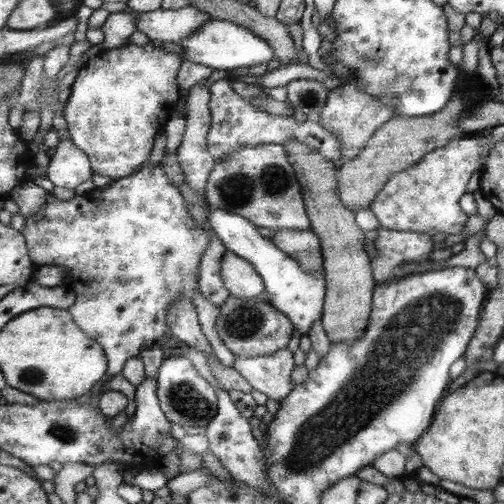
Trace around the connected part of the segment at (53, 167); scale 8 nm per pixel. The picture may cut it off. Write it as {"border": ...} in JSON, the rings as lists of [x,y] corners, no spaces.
{"border":[[[64,140],[56,149],[48,172],[49,181],[54,187],[75,190],[80,184],[93,180],[96,173],[93,163],[82,148],[70,140]]]}

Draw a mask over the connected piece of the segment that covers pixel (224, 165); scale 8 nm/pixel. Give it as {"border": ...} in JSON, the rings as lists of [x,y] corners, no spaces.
{"border":[[[259,145],[239,149],[218,162],[208,176],[206,203],[250,219],[256,226],[272,230],[311,230],[304,192],[298,183],[289,154],[280,146]]]}

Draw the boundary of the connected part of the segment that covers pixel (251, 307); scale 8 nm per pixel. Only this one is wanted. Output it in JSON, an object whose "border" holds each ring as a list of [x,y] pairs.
{"border":[[[231,296],[220,308],[215,328],[234,355],[259,357],[285,349],[295,326],[286,314],[274,307],[265,297],[249,300]]]}

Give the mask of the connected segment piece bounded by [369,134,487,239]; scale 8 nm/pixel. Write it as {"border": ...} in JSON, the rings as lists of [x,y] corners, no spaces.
{"border":[[[475,134],[454,140],[450,145],[438,148],[433,153],[426,154],[415,166],[410,169],[403,170],[401,173],[394,173],[389,183],[375,198],[369,209],[376,215],[379,220],[379,226],[386,230],[412,230],[423,232],[424,234],[432,234],[434,237],[443,238],[450,234],[458,234],[466,237],[468,234],[464,232],[465,224],[469,220],[468,215],[460,208],[460,198],[466,193],[470,178],[474,172],[481,172],[486,164],[487,156],[482,156],[485,152],[482,146],[482,140]]]}

